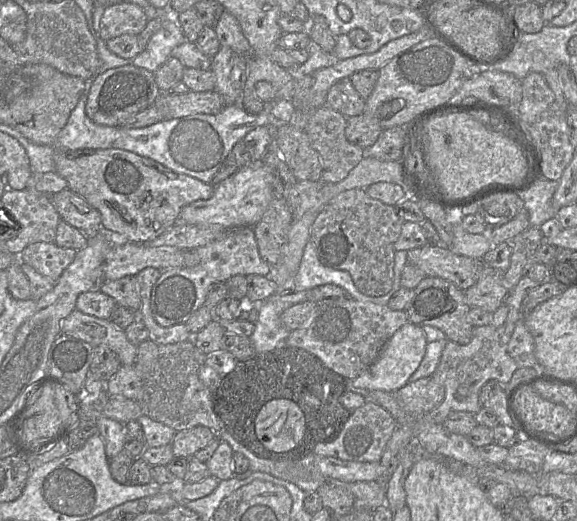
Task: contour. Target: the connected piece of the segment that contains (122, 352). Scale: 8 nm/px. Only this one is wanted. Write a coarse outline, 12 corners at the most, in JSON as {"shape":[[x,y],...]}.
{"shape":[[74,309],[61,334],[106,346],[122,365],[134,365],[137,347],[110,320]]}

